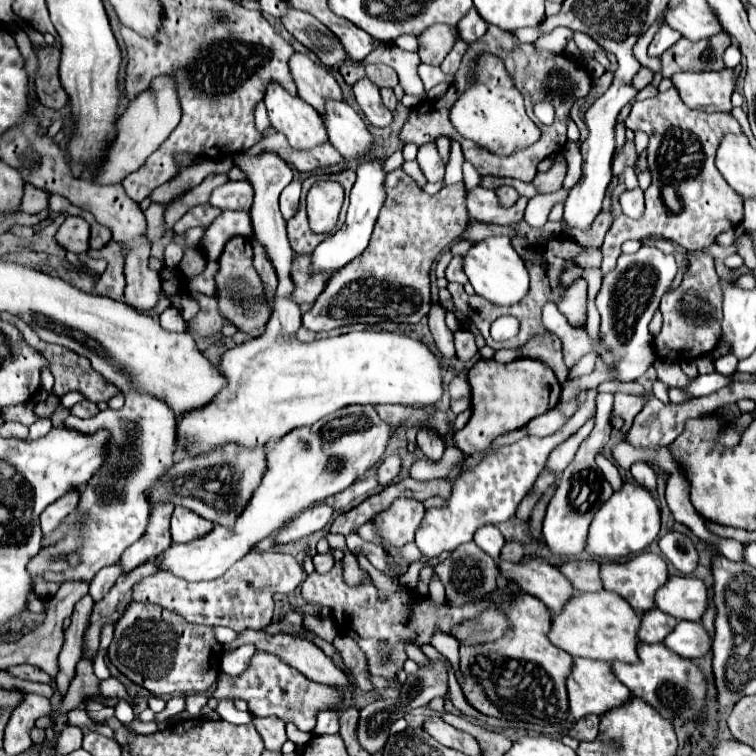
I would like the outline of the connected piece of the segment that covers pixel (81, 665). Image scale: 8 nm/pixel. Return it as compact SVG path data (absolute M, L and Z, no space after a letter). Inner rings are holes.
M81 659L77 663L77 673L75 679L71 681L71 687L67 691L67 695L63 697L63 711L71 711L75 707L79 707L85 699L89 699L91 695L99 695L99 679L93 675L93 663Z

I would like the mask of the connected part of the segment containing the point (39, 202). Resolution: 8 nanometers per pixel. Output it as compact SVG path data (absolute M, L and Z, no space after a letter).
M25 185L21 209L25 213L41 213L43 209L49 207L49 197L51 197L51 193L47 193L45 189L35 189L33 185Z

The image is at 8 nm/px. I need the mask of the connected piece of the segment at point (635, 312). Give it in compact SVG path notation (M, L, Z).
M641 245L639 251L631 255L621 253L615 269L603 277L603 285L595 297L595 305L601 315L603 339L603 351L599 357L613 369L613 377L617 381L635 381L655 363L657 355L653 351L649 323L659 307L661 297L669 291L675 273L677 263L673 255L665 255L657 247Z

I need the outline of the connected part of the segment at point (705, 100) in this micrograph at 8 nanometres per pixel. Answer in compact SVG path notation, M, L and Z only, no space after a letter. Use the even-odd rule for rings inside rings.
M723 69L719 73L715 71L703 71L703 73L675 73L671 75L673 87L679 89L681 101L691 107L691 109L701 109L707 113L713 111L731 111L731 93L735 85L735 71L733 69Z

